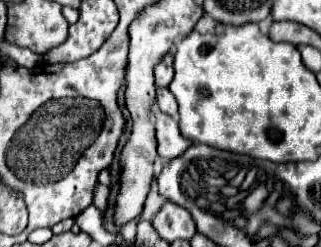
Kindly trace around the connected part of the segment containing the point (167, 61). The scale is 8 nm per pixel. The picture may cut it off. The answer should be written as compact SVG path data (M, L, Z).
M167 52L159 66L155 66L155 82L157 86L169 86L173 80L173 52Z

